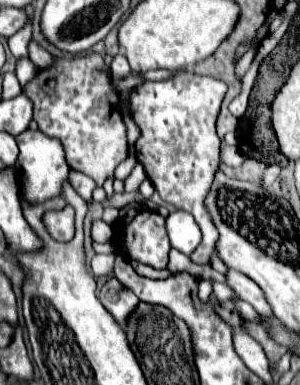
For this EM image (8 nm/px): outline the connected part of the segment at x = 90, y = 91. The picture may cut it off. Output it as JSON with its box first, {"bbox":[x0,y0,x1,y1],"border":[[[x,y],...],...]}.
{"bbox":[24,54,128,186],"border":[[[100,54],[56,58],[54,66],[38,70],[38,76],[24,90],[34,104],[34,120],[38,122],[38,128],[46,136],[58,138],[64,146],[68,166],[94,178],[98,186],[114,176],[114,168],[128,156],[126,126],[120,116],[118,94],[110,76],[102,72],[100,66],[104,66]]]}

